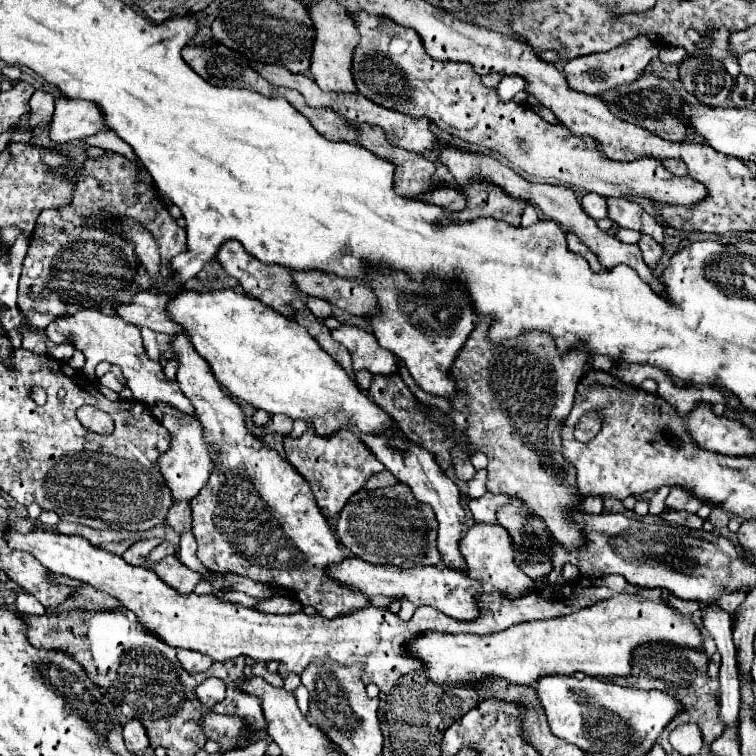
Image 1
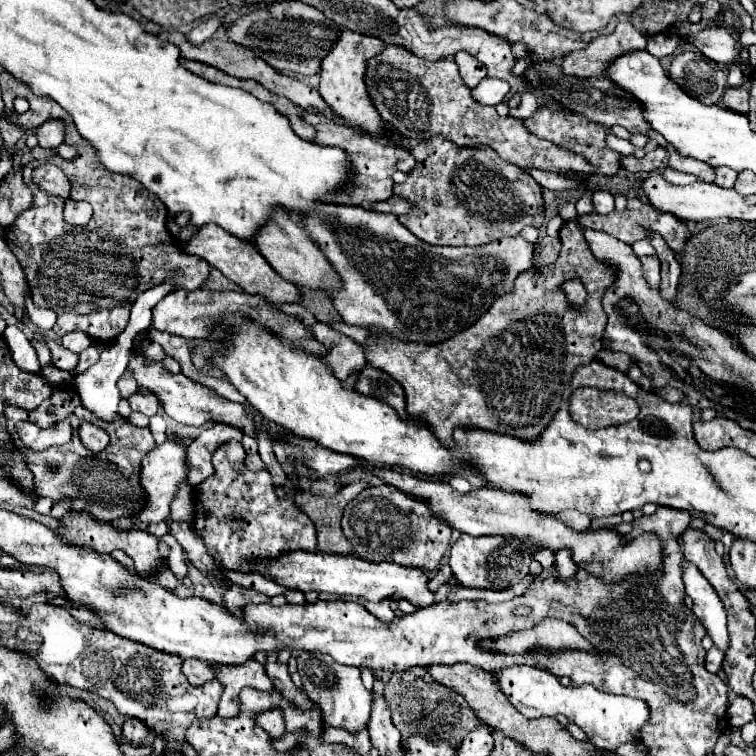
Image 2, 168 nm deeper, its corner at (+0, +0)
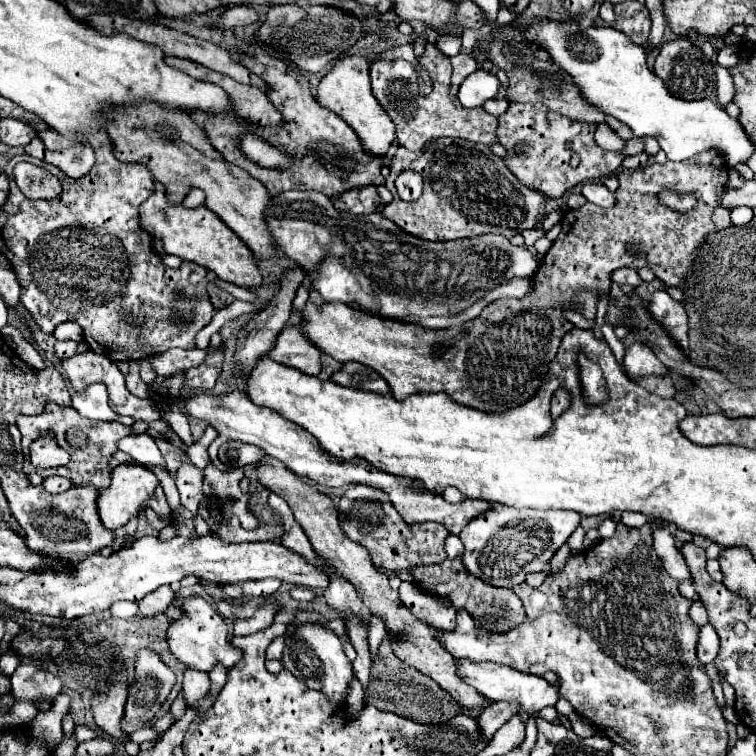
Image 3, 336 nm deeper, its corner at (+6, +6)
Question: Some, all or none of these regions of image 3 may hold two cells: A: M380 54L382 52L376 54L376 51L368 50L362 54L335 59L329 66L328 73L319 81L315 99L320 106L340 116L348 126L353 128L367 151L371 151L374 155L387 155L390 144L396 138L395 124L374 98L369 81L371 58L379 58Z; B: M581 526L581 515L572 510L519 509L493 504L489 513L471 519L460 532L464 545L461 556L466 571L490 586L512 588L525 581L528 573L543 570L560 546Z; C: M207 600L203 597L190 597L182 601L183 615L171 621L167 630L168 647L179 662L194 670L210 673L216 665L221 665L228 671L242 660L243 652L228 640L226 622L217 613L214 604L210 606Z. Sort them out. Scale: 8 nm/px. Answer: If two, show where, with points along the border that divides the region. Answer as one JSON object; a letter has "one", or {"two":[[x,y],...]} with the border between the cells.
{"A":"one","B":"one","C":"one"}

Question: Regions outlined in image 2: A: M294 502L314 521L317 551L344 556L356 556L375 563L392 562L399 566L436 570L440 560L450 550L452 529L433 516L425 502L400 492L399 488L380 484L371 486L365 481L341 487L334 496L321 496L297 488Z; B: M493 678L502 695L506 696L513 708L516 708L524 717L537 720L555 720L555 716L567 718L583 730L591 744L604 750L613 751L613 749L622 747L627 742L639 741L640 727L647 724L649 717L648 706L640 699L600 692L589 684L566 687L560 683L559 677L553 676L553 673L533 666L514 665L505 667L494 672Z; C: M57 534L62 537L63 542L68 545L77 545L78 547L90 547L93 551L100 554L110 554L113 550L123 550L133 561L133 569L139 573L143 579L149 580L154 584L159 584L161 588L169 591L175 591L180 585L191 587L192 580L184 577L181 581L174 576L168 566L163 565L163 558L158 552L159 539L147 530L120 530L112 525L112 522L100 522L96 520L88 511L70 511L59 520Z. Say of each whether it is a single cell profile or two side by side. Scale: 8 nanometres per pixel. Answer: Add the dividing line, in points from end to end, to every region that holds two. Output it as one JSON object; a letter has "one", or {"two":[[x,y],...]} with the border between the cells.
{"A":{"two":[[368,487],[362,489],[343,508],[340,520],[342,533],[356,554]]},"B":"one","C":"one"}

